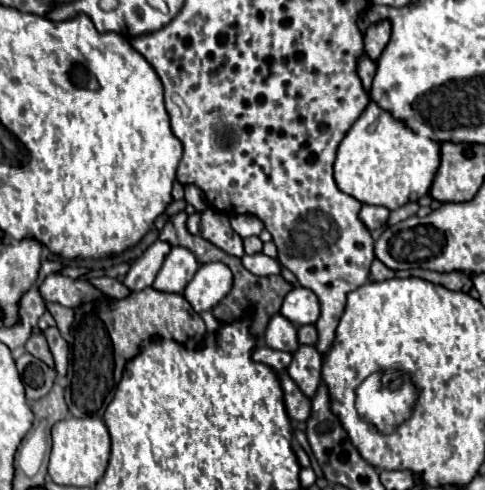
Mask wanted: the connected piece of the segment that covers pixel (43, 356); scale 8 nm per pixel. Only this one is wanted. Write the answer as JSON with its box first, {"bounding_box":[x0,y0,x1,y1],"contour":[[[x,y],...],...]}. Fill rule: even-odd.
{"bounding_box":[26,333,54,369],"contour":[[[42,333],[30,335],[30,339],[26,341],[26,351],[32,353],[34,357],[38,357],[40,361],[44,361],[46,365],[50,365],[54,369],[54,359],[52,359],[52,353],[50,353],[48,343],[46,343],[46,339],[44,339]]]}

